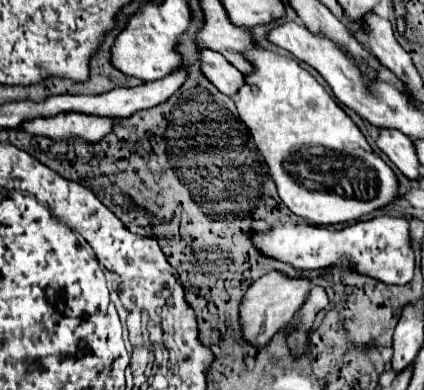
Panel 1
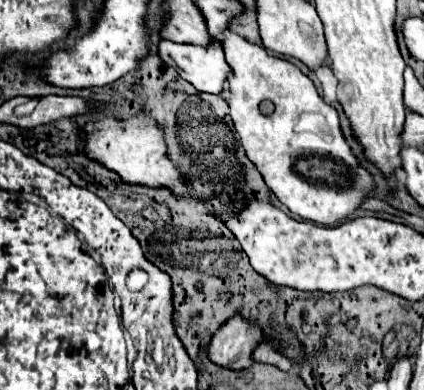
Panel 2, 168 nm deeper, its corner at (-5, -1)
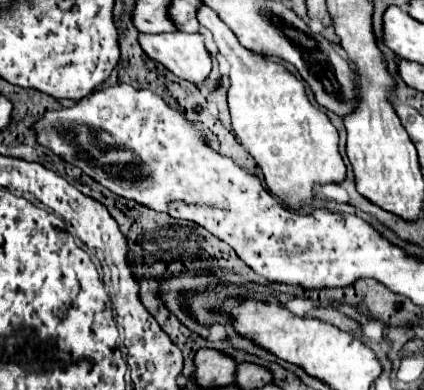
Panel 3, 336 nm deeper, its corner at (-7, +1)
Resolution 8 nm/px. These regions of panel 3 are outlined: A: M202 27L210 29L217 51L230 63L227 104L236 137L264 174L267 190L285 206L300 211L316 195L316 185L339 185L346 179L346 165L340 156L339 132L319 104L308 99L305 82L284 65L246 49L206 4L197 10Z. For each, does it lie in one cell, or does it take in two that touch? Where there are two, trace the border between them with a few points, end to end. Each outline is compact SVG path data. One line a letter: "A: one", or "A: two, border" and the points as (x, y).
A: one

